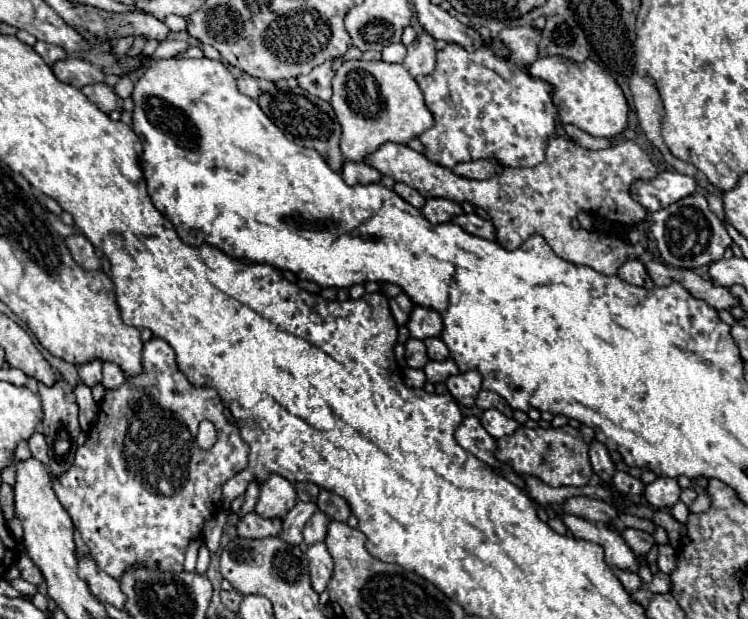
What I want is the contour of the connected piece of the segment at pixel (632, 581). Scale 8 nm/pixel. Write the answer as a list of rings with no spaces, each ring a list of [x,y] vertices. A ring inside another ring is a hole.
[[[622,572],[622,574],[620,574],[620,582],[622,582],[622,586],[624,586],[628,592],[634,592],[634,590],[638,590],[638,588],[642,586],[640,576],[634,574],[634,572]]]

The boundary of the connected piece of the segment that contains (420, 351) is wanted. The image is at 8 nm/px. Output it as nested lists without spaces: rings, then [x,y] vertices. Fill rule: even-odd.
[[[408,338],[406,340],[406,362],[410,368],[424,368],[428,362],[426,346],[418,338]]]

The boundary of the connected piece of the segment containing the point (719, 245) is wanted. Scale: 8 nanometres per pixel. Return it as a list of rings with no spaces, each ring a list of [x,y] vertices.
[[[694,192],[670,204],[668,208],[654,212],[650,232],[656,238],[662,260],[676,268],[696,270],[704,264],[712,264],[720,260],[724,256],[724,250],[732,244],[732,238],[728,236],[724,224],[716,218],[716,214],[708,206],[708,200],[700,192]]]

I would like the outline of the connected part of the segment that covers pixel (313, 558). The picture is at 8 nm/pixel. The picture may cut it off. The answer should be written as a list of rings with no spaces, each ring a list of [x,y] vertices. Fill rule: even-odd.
[[[324,542],[312,544],[306,552],[306,560],[310,564],[310,578],[312,578],[312,586],[314,590],[320,594],[326,590],[328,580],[332,576],[332,556],[326,548]]]

